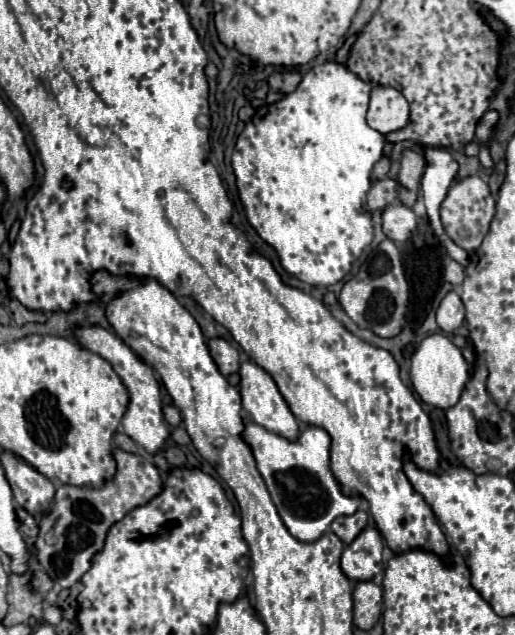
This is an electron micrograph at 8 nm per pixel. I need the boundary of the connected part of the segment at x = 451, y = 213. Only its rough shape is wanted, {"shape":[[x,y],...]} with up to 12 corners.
{"shape":[[479,176],[449,188],[439,212],[463,250],[481,246],[495,198]]}

